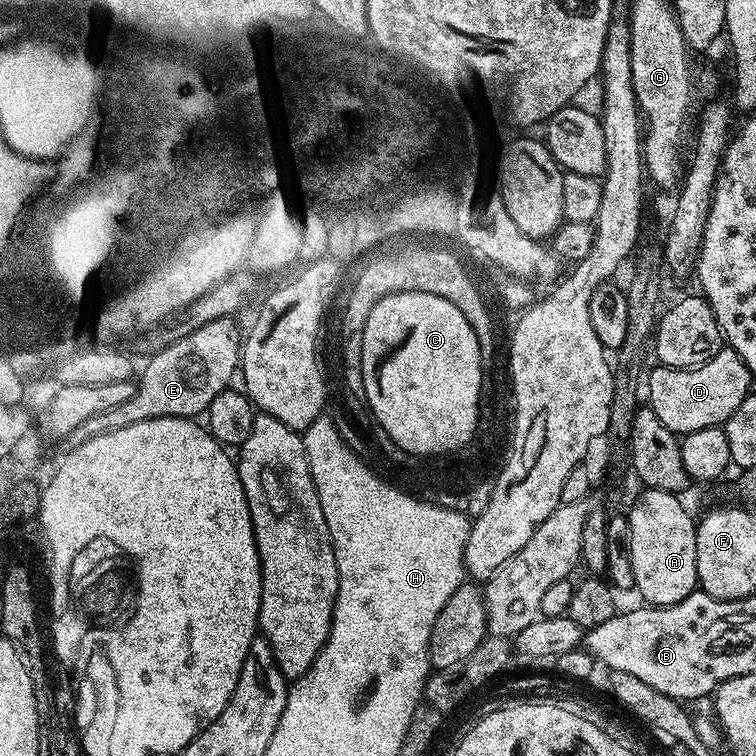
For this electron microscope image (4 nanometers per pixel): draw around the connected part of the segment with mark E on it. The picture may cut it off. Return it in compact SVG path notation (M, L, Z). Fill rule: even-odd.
M223 316L214 322L206 322L206 326L182 338L165 343L161 352L149 358L140 380L138 376L134 398L86 418L82 426L67 436L67 443L72 446L84 444L103 432L159 416L196 418L199 412L200 415L207 413L210 402L214 402L221 390L233 383L232 375L235 372L237 375L242 360L242 332L236 329L236 322L235 319Z

